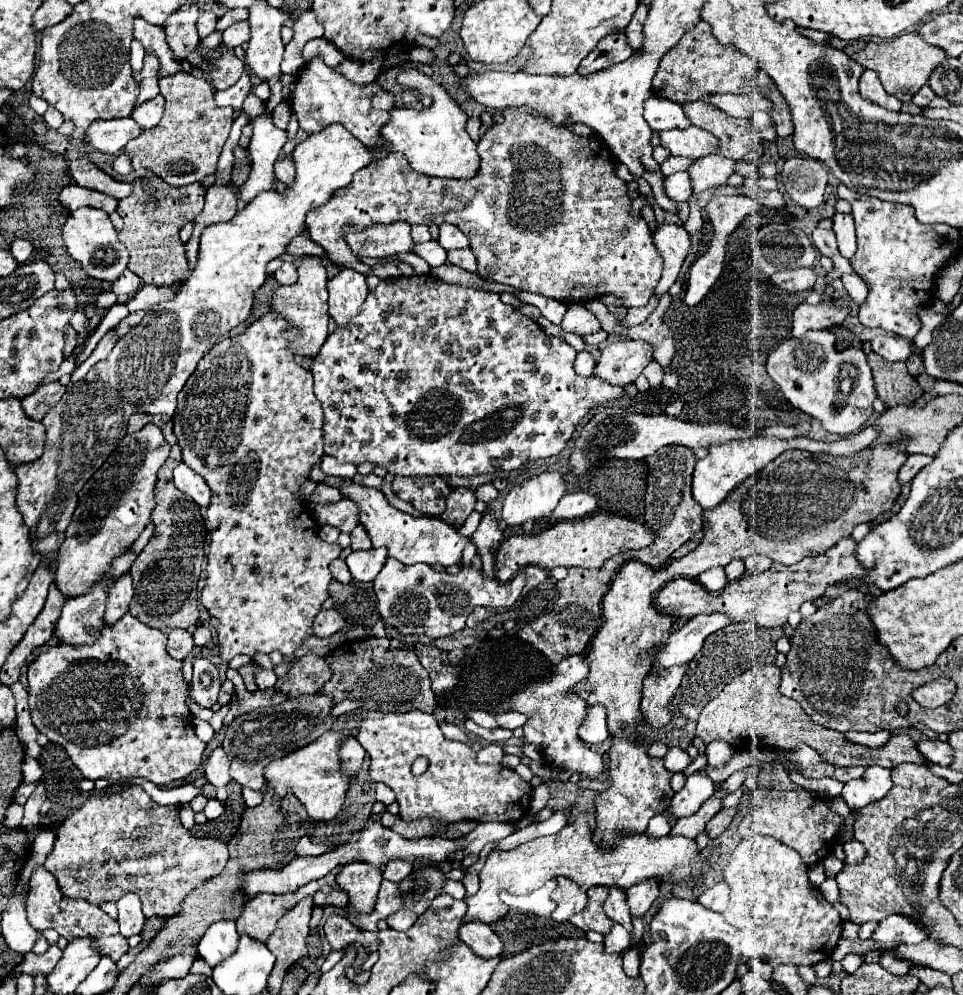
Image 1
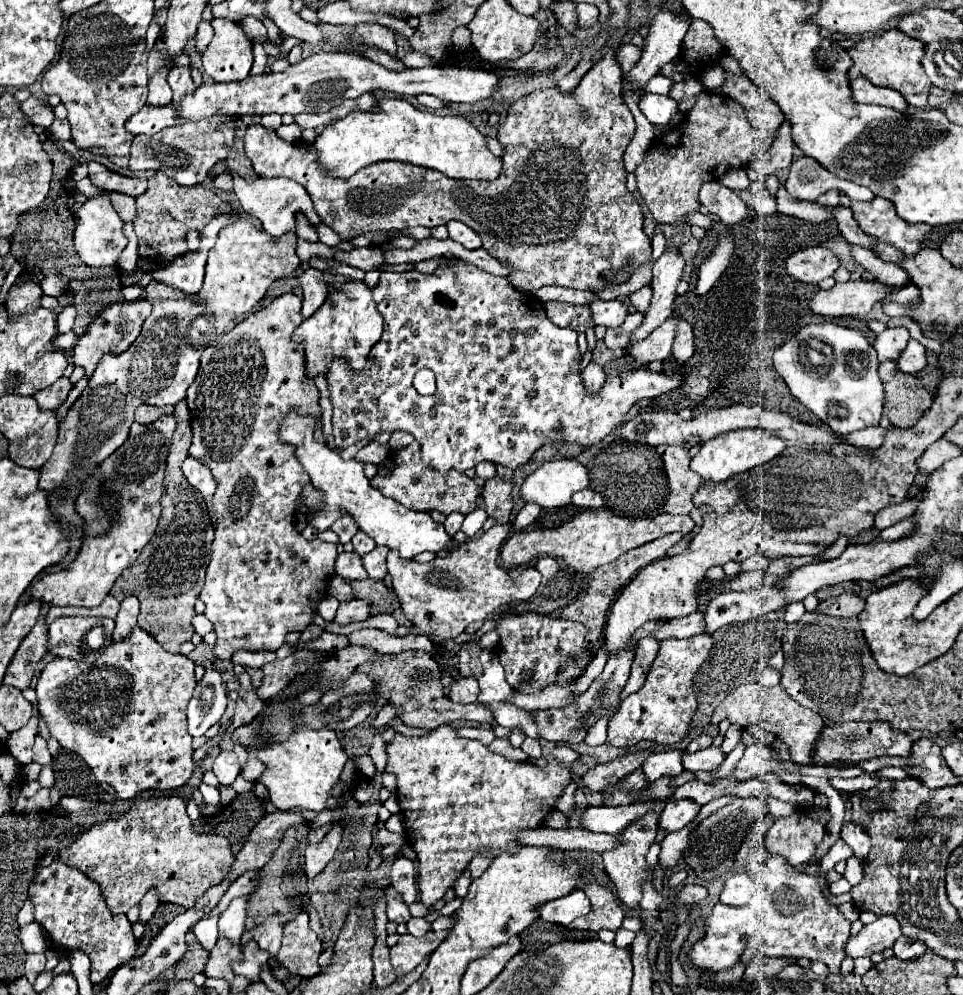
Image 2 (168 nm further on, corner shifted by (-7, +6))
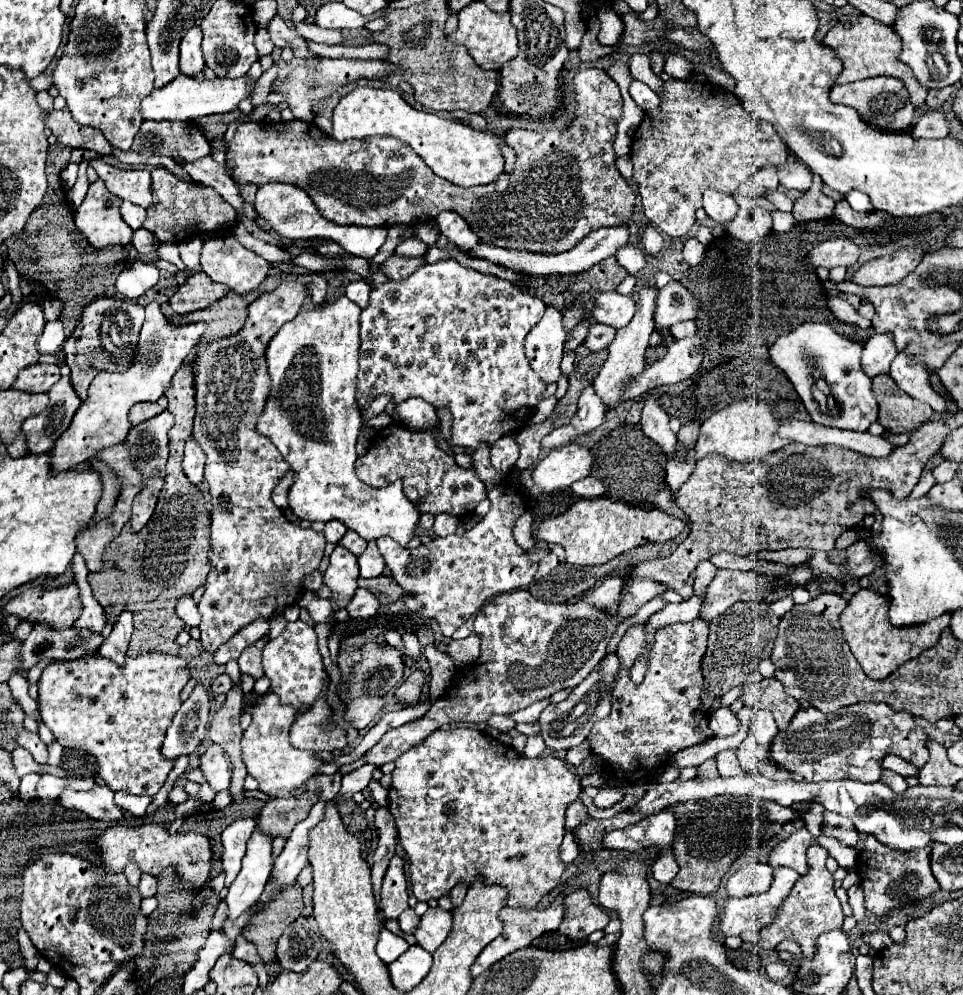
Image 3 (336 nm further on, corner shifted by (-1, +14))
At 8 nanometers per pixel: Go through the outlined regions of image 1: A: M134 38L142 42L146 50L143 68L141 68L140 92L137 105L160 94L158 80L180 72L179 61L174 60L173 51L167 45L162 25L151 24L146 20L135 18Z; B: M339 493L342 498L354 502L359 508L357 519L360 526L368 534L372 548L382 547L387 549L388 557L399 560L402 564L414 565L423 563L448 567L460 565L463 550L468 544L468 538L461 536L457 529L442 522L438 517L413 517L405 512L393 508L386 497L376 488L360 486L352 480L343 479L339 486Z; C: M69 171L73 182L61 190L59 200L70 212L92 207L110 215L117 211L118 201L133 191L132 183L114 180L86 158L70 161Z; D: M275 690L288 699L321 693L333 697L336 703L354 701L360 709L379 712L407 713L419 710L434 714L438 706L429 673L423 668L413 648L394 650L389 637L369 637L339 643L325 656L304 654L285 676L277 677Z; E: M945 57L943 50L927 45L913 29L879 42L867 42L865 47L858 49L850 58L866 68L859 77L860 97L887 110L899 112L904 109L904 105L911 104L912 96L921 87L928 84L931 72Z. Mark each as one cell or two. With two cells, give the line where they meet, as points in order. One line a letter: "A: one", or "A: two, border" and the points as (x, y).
A: two, border (146, 53), (151, 52), (158, 58), (158, 74), (160, 77)
B: one
C: two, border (73, 182), (83, 187), (106, 193), (117, 201)
D: two, border (324, 656), (332, 675), (321, 688), (321, 692)
E: two, border (866, 69), (871, 69), (878, 77), (882, 87), (904, 104)

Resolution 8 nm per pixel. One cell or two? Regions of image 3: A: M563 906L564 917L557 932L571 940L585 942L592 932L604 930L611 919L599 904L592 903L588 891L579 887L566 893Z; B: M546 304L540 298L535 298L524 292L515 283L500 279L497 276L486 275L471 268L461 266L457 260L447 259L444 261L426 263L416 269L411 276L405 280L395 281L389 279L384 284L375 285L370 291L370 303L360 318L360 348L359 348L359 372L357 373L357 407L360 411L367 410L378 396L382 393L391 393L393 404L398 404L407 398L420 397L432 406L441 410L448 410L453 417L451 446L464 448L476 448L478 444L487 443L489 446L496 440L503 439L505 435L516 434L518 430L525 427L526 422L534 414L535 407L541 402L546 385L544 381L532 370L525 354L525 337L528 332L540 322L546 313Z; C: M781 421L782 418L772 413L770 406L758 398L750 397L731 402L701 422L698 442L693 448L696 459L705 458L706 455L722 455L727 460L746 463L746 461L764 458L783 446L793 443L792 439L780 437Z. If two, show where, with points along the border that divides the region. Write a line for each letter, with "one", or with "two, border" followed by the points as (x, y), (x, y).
A: one
B: one
C: one

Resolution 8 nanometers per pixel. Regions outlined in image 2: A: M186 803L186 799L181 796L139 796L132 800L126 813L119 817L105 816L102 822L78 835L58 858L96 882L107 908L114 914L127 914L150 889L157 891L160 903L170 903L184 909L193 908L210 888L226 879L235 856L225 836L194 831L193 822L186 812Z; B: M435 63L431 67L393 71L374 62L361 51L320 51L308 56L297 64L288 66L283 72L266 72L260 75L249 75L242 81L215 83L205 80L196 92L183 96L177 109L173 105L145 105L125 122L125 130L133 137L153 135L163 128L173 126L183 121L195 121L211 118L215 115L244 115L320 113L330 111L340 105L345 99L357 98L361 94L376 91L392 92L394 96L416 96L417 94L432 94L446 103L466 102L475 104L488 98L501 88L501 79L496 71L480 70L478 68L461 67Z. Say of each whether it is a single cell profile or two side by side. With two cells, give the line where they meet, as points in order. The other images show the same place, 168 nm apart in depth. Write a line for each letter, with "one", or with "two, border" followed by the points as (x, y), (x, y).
A: one
B: one

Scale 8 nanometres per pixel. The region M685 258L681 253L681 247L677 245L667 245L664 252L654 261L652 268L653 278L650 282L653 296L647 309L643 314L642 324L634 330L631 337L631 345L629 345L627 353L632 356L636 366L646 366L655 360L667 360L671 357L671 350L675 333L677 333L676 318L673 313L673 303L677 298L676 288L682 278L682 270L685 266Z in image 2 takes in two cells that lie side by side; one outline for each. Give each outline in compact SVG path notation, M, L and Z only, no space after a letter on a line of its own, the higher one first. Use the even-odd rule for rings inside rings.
M669 244L660 257L654 261L653 278L650 282L653 296L651 296L646 314L643 314L642 324L632 333L631 343L646 339L666 319L674 317L673 303L677 298L676 288L683 275L684 263L685 258L681 253L681 247Z
M668 318L662 325L655 328L646 339L631 343L627 353L632 356L636 366L646 366L655 360L667 360L671 357L675 333L677 333L676 318Z

